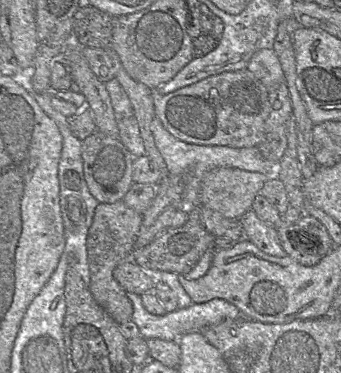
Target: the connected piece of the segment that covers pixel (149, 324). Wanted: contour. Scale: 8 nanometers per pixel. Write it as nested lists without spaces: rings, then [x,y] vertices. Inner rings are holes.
[[[160,271],[153,275],[155,275],[158,281],[165,283],[176,295],[178,309],[173,312],[166,312],[163,315],[153,315],[145,309],[141,295],[127,293],[128,298],[133,305],[131,320],[138,326],[140,336],[145,340],[159,338],[162,340],[178,342],[178,339],[188,332],[202,331],[206,327],[216,325],[224,320],[244,317],[236,306],[223,299],[212,299],[206,303],[193,304],[179,282],[179,275],[176,273]]]

